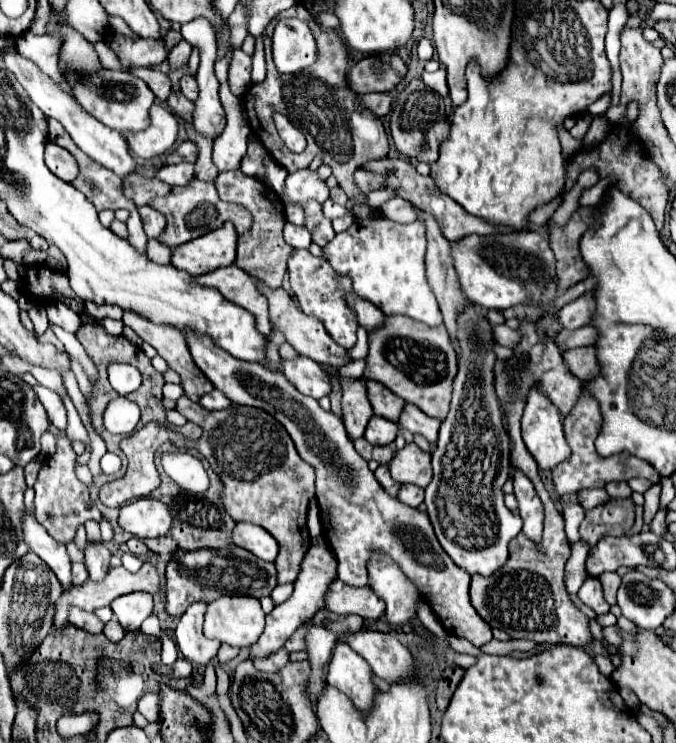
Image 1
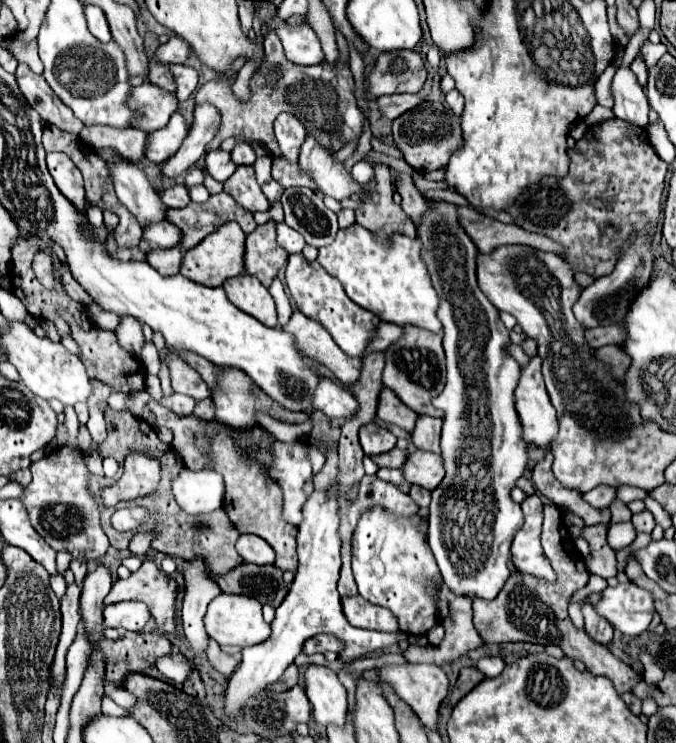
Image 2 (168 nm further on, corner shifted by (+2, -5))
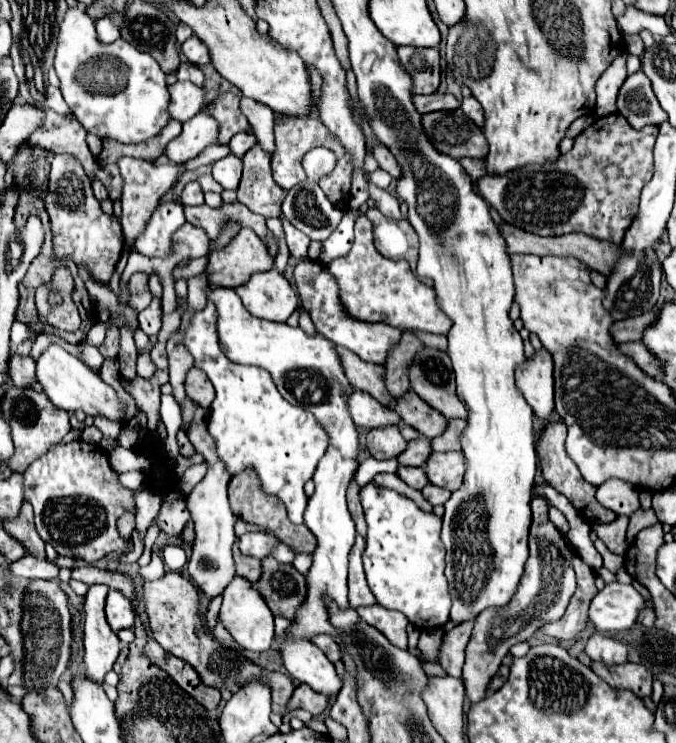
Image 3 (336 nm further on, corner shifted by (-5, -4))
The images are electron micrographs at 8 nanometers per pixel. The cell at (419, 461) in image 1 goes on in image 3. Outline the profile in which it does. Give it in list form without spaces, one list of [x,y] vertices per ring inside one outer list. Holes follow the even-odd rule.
[[[432,452],[426,462],[426,476],[432,484],[458,490],[466,472],[466,456],[462,452]]]

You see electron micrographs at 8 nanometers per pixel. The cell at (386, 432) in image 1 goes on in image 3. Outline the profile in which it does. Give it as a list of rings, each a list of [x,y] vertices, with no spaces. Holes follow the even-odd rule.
[[[386,426],[386,428],[376,428],[370,430],[366,436],[366,444],[370,454],[376,460],[388,460],[388,458],[396,458],[398,454],[402,454],[406,450],[406,440],[402,438],[398,426]]]

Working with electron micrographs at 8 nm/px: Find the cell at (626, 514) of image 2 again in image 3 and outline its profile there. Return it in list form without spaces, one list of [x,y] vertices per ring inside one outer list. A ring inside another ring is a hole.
[[[636,510],[632,516],[630,516],[630,526],[628,526],[628,542],[634,540],[634,536],[642,530],[642,528],[648,528],[648,526],[654,526],[658,524],[658,518],[654,514],[654,510]]]

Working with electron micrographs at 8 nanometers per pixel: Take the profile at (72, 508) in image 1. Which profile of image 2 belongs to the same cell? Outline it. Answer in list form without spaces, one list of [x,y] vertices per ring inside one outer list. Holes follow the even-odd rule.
[[[59,447],[47,453],[43,459],[31,463],[33,481],[27,485],[21,497],[29,511],[35,531],[55,549],[69,551],[73,557],[85,557],[87,561],[99,559],[109,549],[109,539],[101,529],[101,506],[87,491],[87,467],[83,459],[67,449]]]

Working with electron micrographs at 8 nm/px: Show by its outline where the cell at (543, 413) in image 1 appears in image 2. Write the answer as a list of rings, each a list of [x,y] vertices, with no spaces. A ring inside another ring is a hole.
[[[535,355],[531,357],[531,361],[521,369],[521,377],[515,389],[515,407],[519,413],[519,421],[521,421],[521,433],[523,433],[523,441],[527,445],[535,445],[539,449],[549,449],[551,443],[557,439],[559,433],[559,423],[557,423],[557,413],[555,407],[551,405],[551,399],[547,395],[543,377],[541,377],[541,359]]]

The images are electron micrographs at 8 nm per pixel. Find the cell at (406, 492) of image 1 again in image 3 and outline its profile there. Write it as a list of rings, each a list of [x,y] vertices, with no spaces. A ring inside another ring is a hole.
[[[428,484],[424,490],[422,490],[422,494],[426,496],[426,500],[430,502],[430,504],[444,504],[448,498],[450,498],[450,490],[446,490],[446,488],[438,488],[438,486],[434,486],[434,484]]]

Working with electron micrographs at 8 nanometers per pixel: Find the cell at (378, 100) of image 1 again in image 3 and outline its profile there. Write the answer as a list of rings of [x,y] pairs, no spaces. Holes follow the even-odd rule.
[[[430,94],[430,96],[414,96],[414,106],[418,112],[428,114],[436,110],[456,110],[460,102],[452,94]]]

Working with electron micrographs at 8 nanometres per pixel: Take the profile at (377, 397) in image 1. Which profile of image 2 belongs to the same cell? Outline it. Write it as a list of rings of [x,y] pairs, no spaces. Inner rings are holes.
[[[383,389],[381,395],[379,395],[377,419],[381,419],[383,423],[397,425],[397,427],[401,427],[401,429],[411,433],[413,427],[415,427],[417,413],[411,411],[405,403],[401,403],[401,399],[391,389]]]

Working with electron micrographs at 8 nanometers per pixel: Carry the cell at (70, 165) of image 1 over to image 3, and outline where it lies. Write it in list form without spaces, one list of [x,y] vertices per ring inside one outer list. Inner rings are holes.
[[[58,154],[52,160],[52,170],[48,174],[48,194],[44,198],[46,212],[52,226],[52,242],[56,260],[72,260],[76,266],[84,266],[94,282],[108,284],[116,262],[124,250],[124,236],[118,218],[104,214],[100,202],[94,198],[92,180],[82,170],[82,164],[68,156]]]

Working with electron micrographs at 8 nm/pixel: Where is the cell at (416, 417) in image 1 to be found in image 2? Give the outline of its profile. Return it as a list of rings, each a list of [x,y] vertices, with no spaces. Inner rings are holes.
[[[419,415],[419,419],[415,421],[415,429],[413,429],[413,433],[411,433],[413,445],[415,445],[417,449],[423,449],[423,451],[439,453],[441,423],[443,423],[441,419],[427,417],[427,415]]]

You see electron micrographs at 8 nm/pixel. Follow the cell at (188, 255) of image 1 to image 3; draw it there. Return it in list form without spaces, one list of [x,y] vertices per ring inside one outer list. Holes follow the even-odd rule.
[[[242,228],[238,236],[218,252],[208,256],[208,280],[214,286],[236,288],[250,280],[256,272],[266,272],[274,266],[266,244],[250,228]]]

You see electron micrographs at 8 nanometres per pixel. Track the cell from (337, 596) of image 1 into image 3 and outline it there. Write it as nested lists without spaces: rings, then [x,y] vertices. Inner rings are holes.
[[[362,606],[358,608],[358,616],[368,622],[370,626],[378,628],[394,646],[406,650],[408,648],[408,636],[406,636],[406,626],[408,618],[404,614],[386,610],[382,606]]]

